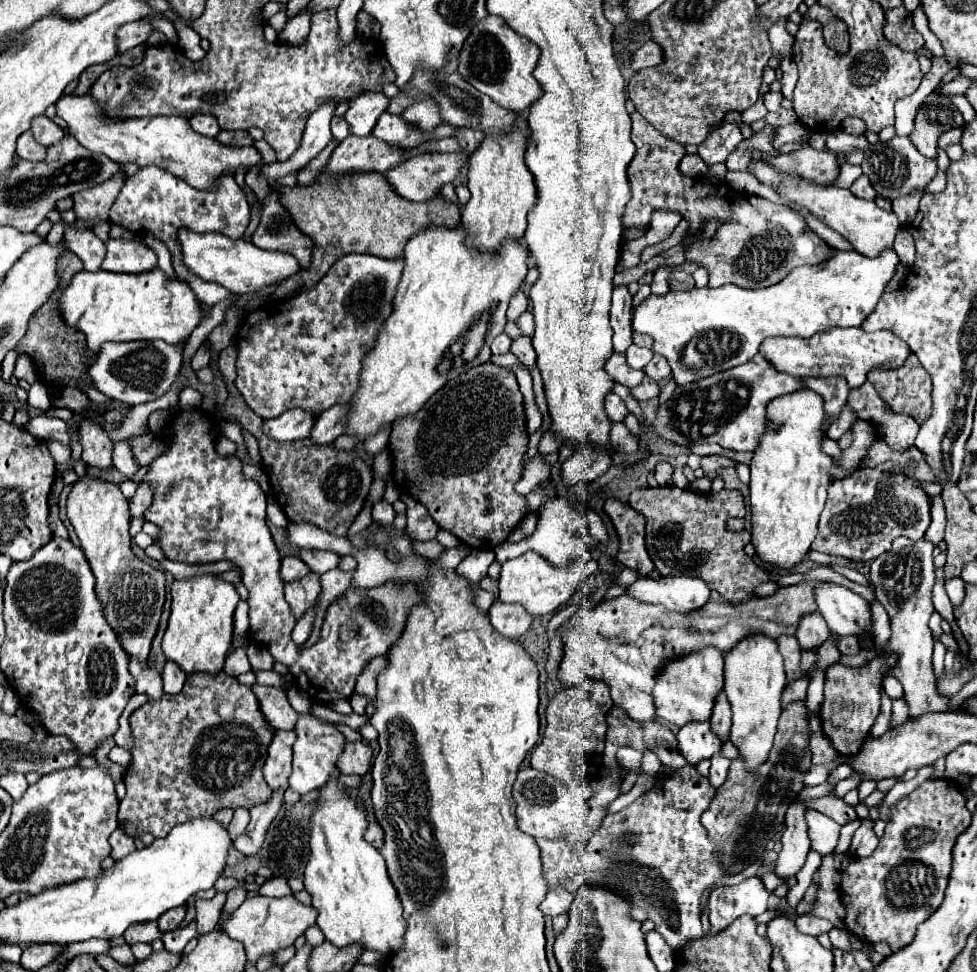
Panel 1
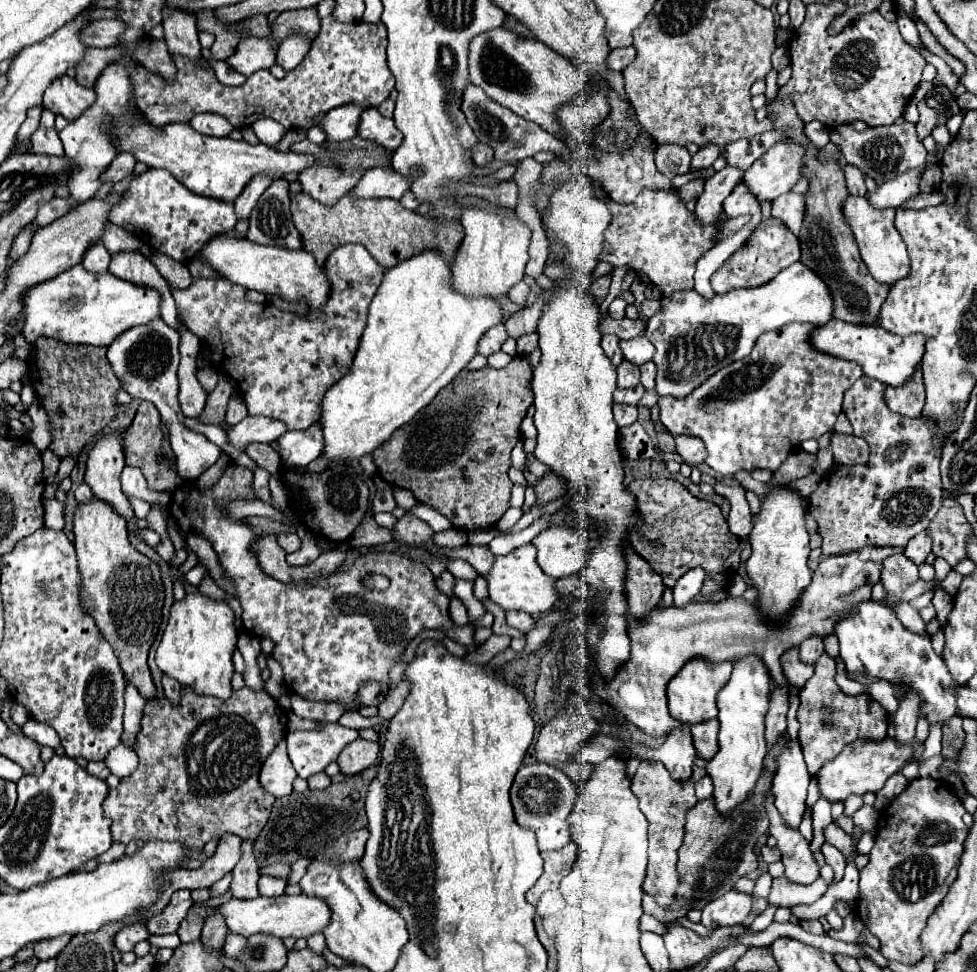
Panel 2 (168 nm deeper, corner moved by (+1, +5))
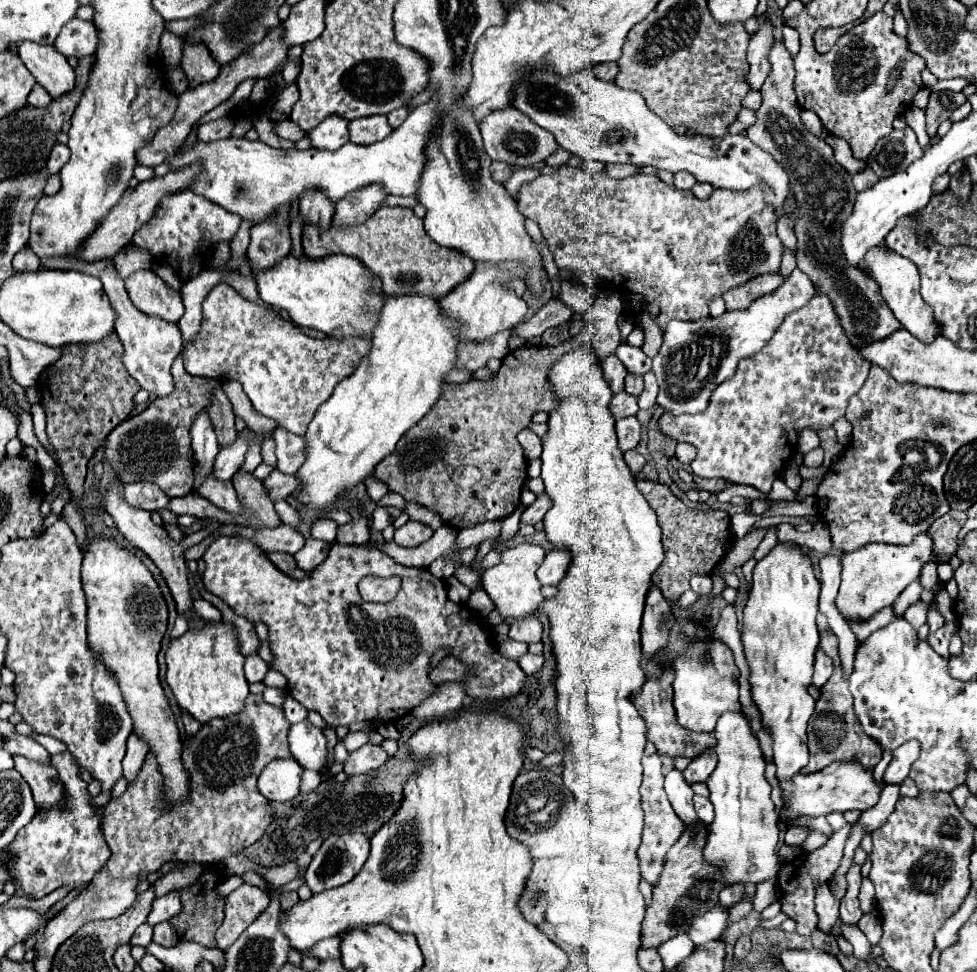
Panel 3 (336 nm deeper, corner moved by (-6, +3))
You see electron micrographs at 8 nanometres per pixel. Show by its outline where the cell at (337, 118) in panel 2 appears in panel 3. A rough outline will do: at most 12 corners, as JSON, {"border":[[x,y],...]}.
{"border":[[328,116],[308,132],[314,148],[350,142],[348,120]]}

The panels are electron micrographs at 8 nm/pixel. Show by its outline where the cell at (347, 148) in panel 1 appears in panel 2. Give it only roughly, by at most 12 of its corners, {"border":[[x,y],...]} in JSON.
{"border":[[329,154],[299,174],[305,194],[333,206],[361,178],[343,174]]}

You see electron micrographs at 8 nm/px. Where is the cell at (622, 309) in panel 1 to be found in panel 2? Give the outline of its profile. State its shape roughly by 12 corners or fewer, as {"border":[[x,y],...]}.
{"border":[[615,334],[601,338],[601,348],[613,366],[623,362],[619,338]]}

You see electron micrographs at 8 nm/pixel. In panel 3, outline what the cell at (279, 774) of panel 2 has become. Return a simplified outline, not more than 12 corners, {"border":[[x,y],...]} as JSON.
{"border":[[294,758],[272,760],[258,790],[272,802],[300,792],[302,772]]}

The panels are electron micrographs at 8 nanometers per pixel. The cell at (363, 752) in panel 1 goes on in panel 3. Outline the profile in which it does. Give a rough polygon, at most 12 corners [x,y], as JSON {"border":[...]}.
{"border":[[364,744],[348,754],[344,772],[366,774],[380,768],[388,754],[382,746]]}

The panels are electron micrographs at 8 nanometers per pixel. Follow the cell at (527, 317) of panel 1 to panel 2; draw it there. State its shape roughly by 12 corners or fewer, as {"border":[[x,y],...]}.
{"border":[[525,282],[509,290],[509,296],[519,306],[525,306],[529,286]]}

